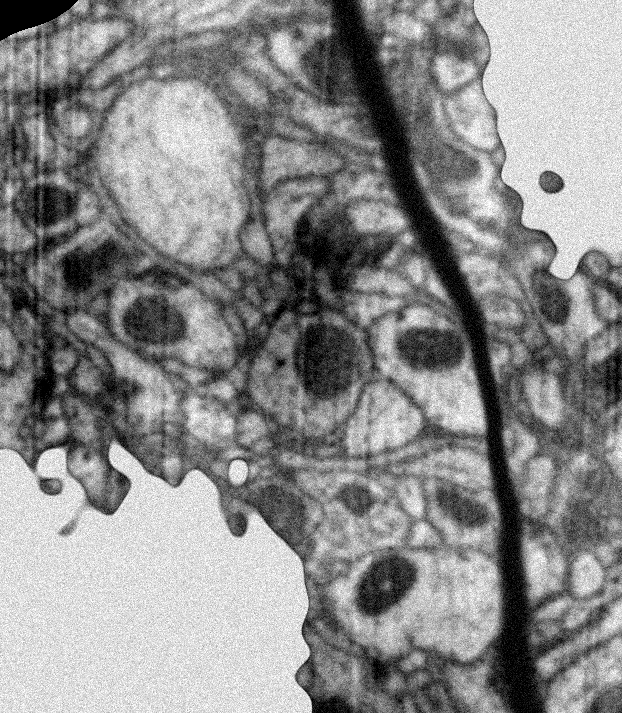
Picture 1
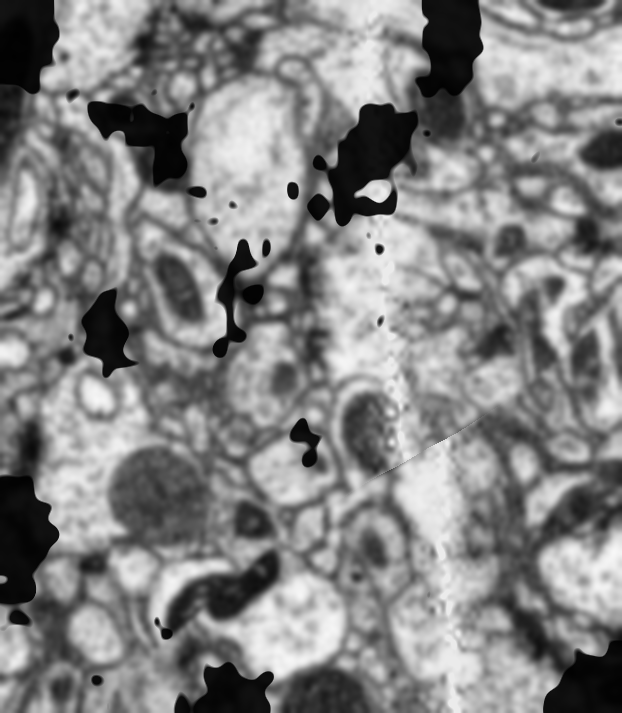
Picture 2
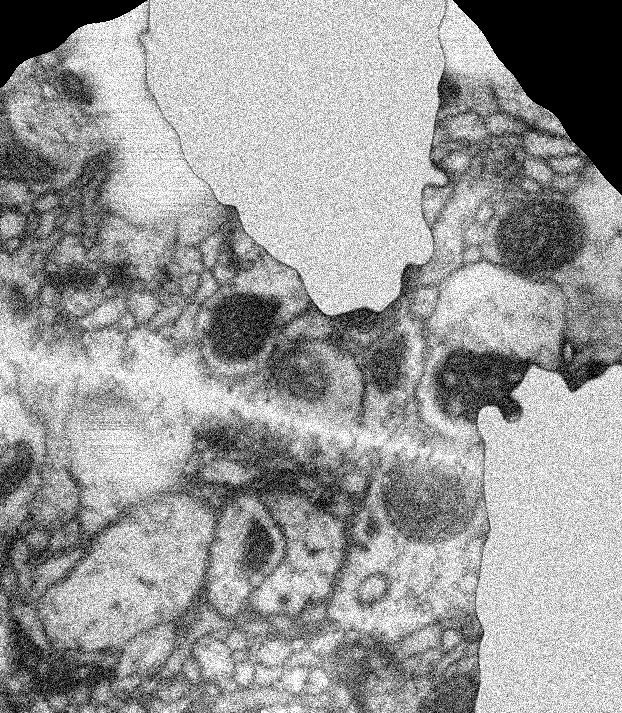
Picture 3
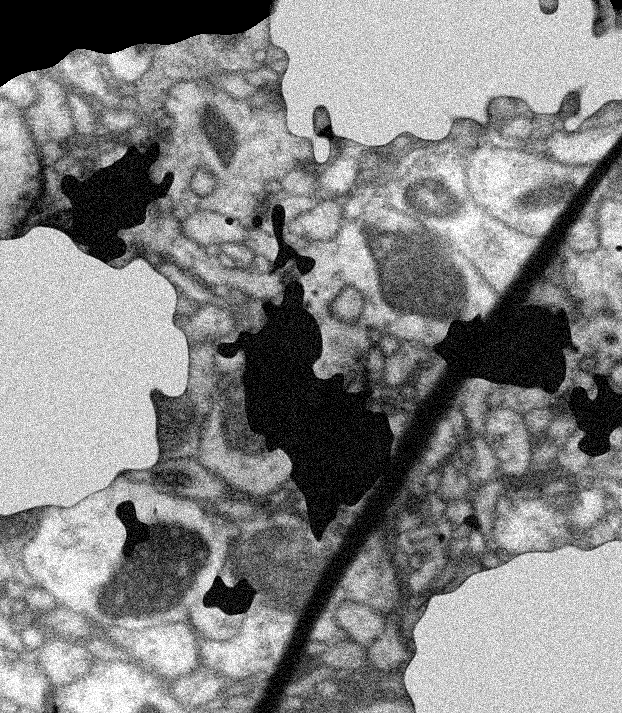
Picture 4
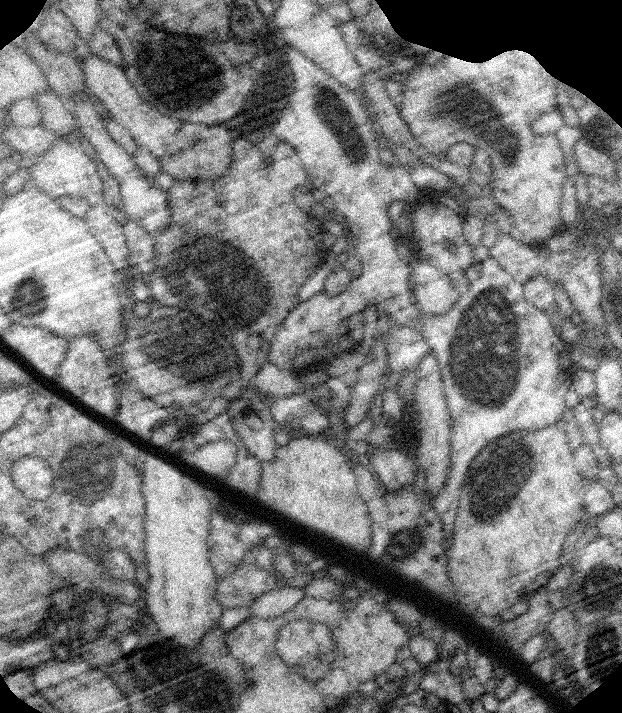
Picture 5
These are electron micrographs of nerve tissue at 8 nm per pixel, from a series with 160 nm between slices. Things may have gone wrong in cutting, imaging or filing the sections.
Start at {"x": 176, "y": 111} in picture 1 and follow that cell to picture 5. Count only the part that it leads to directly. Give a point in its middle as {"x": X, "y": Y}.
{"x": 307, "y": 502}

